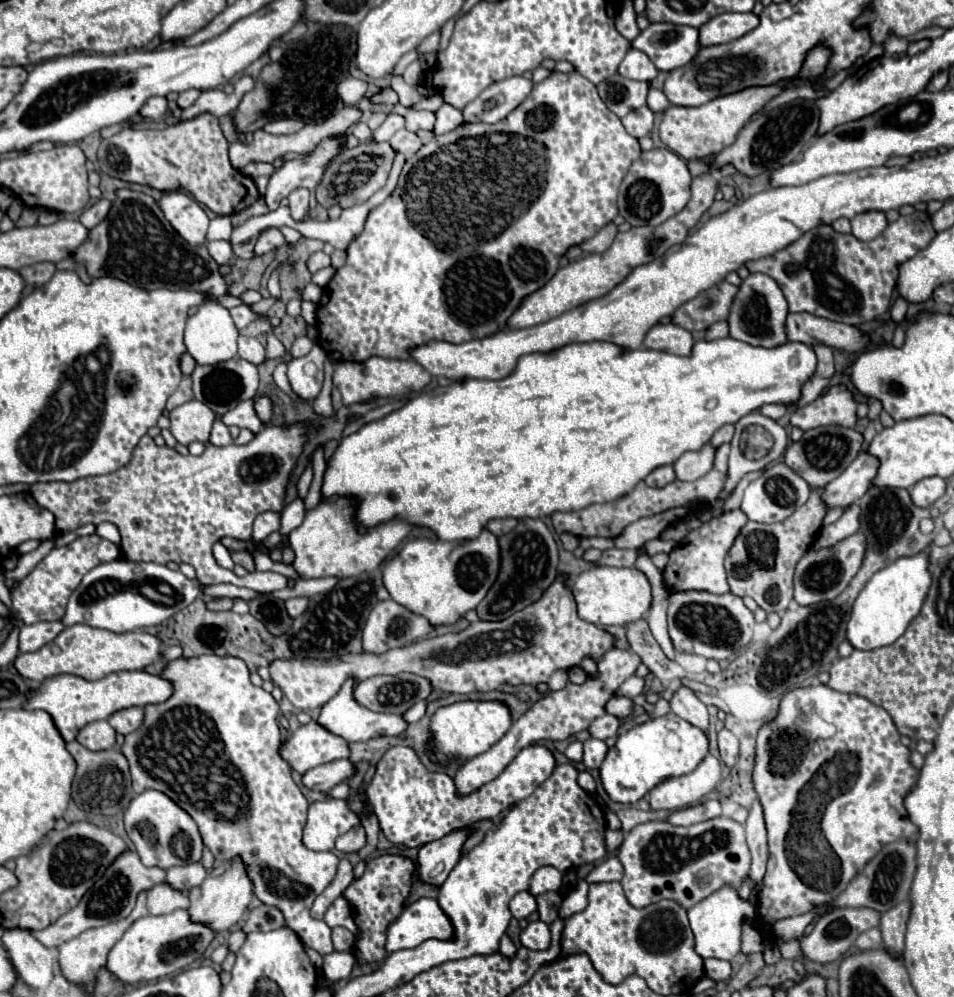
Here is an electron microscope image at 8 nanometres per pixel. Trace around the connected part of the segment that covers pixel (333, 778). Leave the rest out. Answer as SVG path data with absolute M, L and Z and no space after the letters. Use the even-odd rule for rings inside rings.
M334 760L330 764L322 764L312 768L302 776L306 788L330 792L336 784L350 780L356 774L356 766L350 760Z

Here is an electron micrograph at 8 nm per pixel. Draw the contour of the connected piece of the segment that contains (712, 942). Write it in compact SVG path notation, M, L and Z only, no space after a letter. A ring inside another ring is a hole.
M720 888L718 892L710 894L696 906L688 910L690 928L694 934L694 950L700 958L718 958L718 960L732 960L740 952L740 932L742 932L742 918L746 910L756 914L756 908L738 898L734 888Z

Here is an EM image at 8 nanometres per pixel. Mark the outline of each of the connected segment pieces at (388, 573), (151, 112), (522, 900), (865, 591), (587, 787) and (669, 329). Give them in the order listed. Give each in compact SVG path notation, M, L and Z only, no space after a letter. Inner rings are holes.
M490 520L488 530L474 540L460 542L442 542L416 538L406 542L404 548L384 566L384 586L390 592L390 598L410 612L426 618L432 626L456 624L468 610L474 610L500 572L500 548L498 538L514 530L516 520Z
M162 96L150 98L150 100L142 106L142 110L140 110L140 114L142 114L144 118L152 118L152 120L162 118L166 112L168 112L168 104L166 104L166 98L162 98Z
M520 892L510 900L510 912L518 920L530 916L534 910L536 910L536 900L530 892Z
M928 554L904 556L894 564L878 570L862 588L852 606L852 614L846 626L846 640L852 644L852 648L876 650L894 644L906 632L914 616L918 616L930 582L932 578L928 570Z
M588 770L579 772L578 784L582 789L590 794L593 794L596 790L596 783Z
M656 324L644 338L644 346L650 350L662 350L678 356L690 356L694 338L688 330L676 324Z

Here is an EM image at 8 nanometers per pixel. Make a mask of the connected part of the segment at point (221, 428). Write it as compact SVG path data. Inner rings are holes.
M216 420L216 422L214 422L212 434L210 434L210 442L212 442L214 446L228 446L228 444L232 442L230 432L228 432L228 426L226 426L222 420Z

